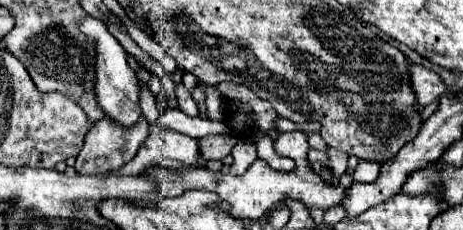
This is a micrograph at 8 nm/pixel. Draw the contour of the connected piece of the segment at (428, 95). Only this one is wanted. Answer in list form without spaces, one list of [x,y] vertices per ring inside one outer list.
[[[411,65],[411,73],[413,73],[413,89],[421,107],[427,107],[433,99],[445,93],[443,81],[431,69],[425,69],[421,65]]]

